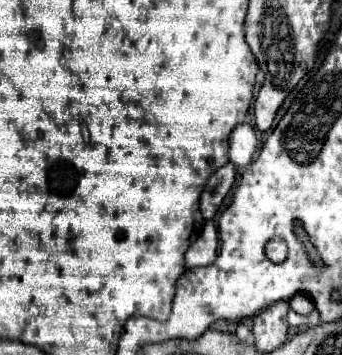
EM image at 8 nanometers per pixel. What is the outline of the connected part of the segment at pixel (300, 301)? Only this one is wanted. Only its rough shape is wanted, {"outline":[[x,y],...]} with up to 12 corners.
{"outline":[[297,293],[293,297],[293,311],[309,315],[315,311],[307,295]]}

